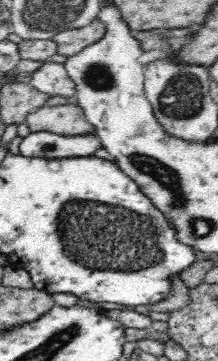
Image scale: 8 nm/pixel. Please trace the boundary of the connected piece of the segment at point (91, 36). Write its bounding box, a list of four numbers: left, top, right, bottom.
[52,21,106,57]

